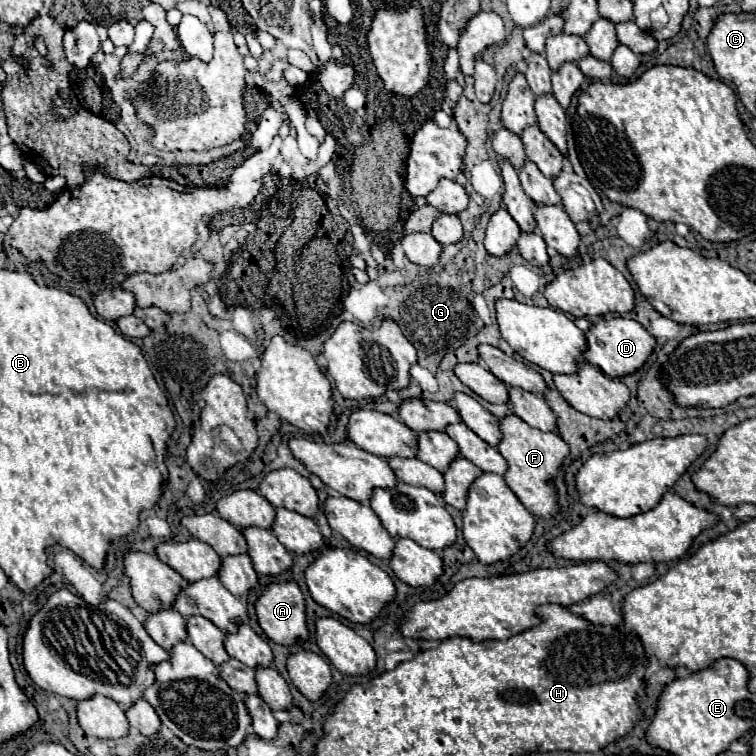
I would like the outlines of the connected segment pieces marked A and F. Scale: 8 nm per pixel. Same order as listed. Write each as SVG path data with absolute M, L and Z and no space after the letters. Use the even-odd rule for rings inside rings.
M296 582L270 584L256 600L256 616L264 634L282 646L308 640L304 594Z
M506 416L500 422L500 430L504 436L502 442L498 444L498 452L508 462L508 472L504 474L504 482L534 516L552 518L560 510L556 492L552 488L552 478L556 476L560 464L568 456L568 444L558 434L532 428L518 416Z

